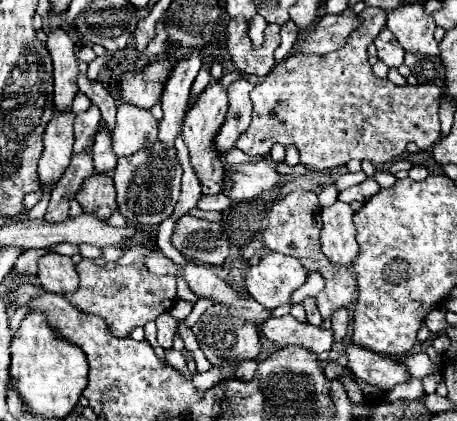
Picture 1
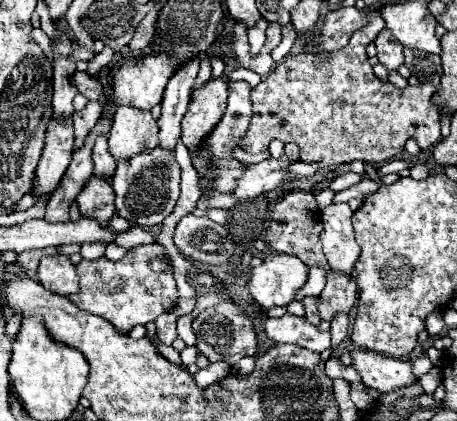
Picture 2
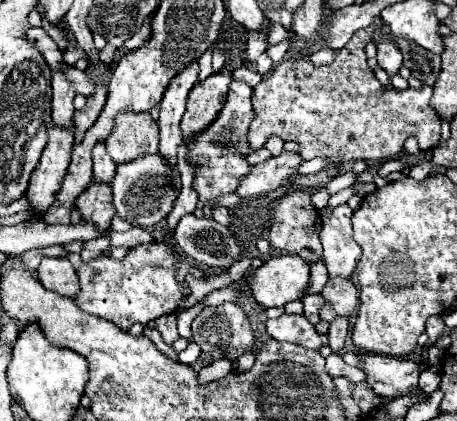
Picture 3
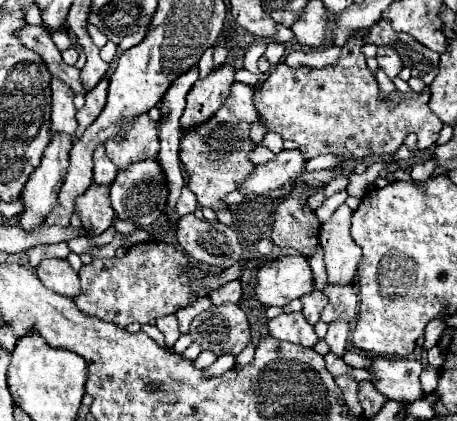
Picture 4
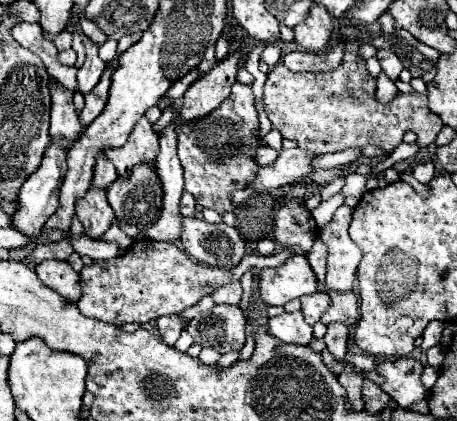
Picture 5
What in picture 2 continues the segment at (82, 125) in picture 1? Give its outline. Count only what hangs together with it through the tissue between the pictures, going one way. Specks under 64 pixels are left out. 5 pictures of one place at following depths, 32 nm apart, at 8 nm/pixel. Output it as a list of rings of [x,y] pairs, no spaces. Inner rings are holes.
[[[102,96],[96,102],[88,102],[84,110],[74,112],[72,122],[74,122],[74,132],[76,132],[76,142],[74,148],[80,148],[80,144],[84,144],[84,136],[94,128],[96,120],[102,114]]]

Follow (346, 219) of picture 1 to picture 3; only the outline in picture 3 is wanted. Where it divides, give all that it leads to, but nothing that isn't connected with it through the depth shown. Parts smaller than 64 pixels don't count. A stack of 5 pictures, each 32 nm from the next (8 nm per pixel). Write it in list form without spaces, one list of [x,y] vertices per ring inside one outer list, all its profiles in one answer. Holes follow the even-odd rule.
[[[348,204],[336,206],[324,220],[320,230],[320,242],[324,248],[324,262],[330,278],[352,278],[360,260],[360,246],[352,238],[350,226],[352,210]]]

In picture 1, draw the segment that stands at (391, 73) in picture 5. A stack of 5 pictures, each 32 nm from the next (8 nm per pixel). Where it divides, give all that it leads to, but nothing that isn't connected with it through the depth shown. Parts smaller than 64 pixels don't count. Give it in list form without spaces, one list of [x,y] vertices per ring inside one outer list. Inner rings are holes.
[[[388,28],[380,30],[374,44],[378,48],[378,60],[382,60],[388,68],[398,68],[404,62],[404,50],[400,44],[396,44],[396,38],[392,32],[388,32]]]

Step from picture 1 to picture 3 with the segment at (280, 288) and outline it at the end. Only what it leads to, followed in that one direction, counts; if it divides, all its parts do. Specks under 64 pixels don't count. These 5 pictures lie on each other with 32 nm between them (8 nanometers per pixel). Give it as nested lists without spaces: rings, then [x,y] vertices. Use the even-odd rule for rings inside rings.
[[[296,254],[268,258],[254,270],[250,290],[258,304],[264,308],[286,306],[302,298],[310,286],[310,266]]]

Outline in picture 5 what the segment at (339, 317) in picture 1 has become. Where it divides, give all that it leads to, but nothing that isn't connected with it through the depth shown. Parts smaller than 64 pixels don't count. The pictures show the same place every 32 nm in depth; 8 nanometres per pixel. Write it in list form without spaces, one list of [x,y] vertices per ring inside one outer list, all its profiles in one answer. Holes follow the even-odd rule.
[[[330,324],[328,326],[328,332],[324,336],[324,342],[326,342],[326,350],[334,356],[336,362],[342,362],[348,348],[348,328],[344,328],[344,324]]]

